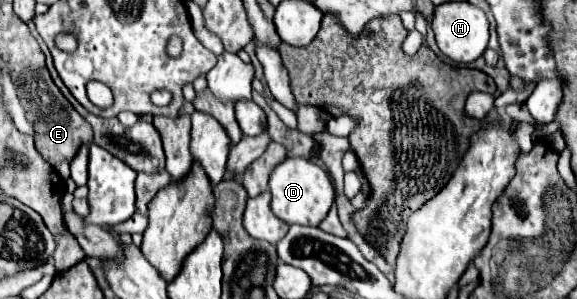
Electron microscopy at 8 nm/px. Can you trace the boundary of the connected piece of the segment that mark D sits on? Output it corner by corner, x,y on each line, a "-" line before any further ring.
287,157
279,167
275,167
269,179
269,191
273,195
271,199
273,213
289,225
297,223
319,227
319,223
327,217
331,205
335,203
335,189
331,185
329,175
319,165
303,157

